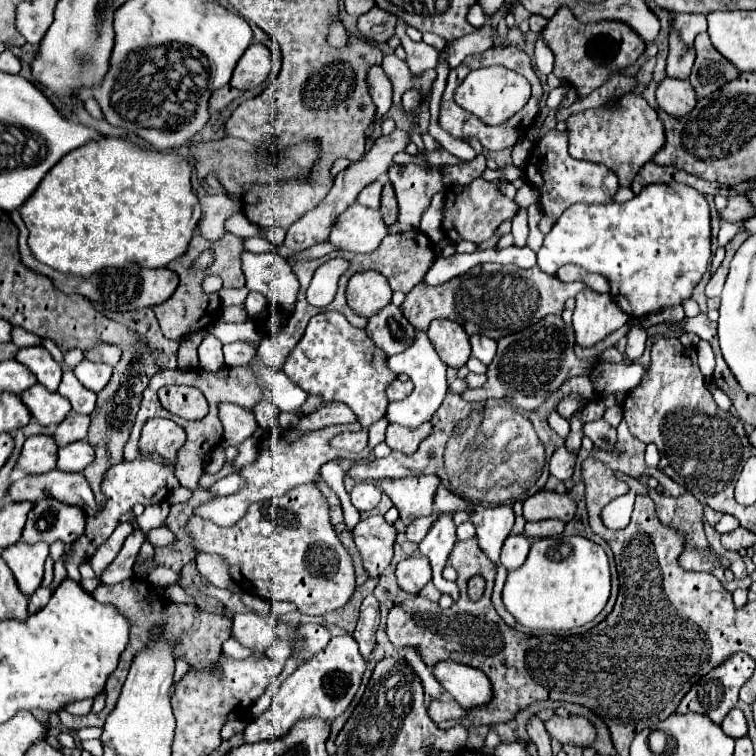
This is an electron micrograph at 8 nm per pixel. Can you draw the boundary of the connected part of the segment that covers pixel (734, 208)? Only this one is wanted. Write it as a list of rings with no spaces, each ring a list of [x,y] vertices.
[[[743,195],[729,197],[727,207],[719,211],[719,219],[727,223],[739,223],[741,219],[747,219],[747,217],[749,217],[749,199]]]

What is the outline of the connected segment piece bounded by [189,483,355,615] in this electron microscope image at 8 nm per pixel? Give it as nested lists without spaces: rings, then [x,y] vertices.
[[[309,483],[309,495],[307,491],[303,491],[303,515],[299,513],[297,517],[297,505],[295,505],[295,519],[293,513],[289,515],[289,503],[275,505],[275,519],[263,513],[262,505],[250,505],[246,514],[229,529],[217,527],[213,521],[205,521],[193,515],[189,519],[189,533],[193,537],[193,545],[197,551],[223,557],[223,561],[229,567],[231,579],[239,585],[243,593],[255,595],[269,603],[291,601],[297,605],[299,613],[325,615],[327,611],[341,609],[355,591],[355,573],[351,557],[329,521],[329,503],[317,489],[317,483]]]

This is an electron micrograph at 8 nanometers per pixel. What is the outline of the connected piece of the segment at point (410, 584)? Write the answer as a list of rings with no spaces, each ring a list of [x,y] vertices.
[[[417,555],[403,559],[395,569],[395,577],[403,591],[407,591],[409,595],[417,595],[425,587],[425,583],[431,581],[431,567],[427,557]]]

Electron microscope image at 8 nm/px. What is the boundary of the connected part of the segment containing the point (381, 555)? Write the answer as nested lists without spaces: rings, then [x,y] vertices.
[[[381,515],[361,519],[353,531],[353,541],[363,557],[369,577],[377,577],[393,559],[395,527],[385,523]]]

